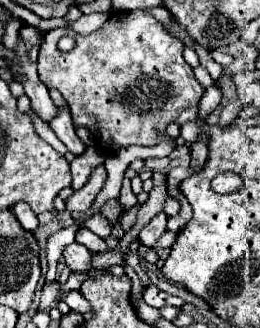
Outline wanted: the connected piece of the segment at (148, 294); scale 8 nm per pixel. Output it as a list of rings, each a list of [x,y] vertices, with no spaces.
[[[149,284],[145,290],[143,290],[143,300],[153,306],[153,308],[163,308],[163,306],[175,306],[175,308],[181,308],[185,302],[177,296],[169,296],[167,292],[161,292],[157,286]]]

